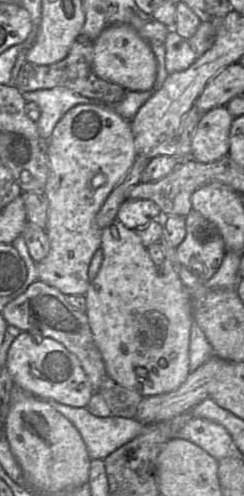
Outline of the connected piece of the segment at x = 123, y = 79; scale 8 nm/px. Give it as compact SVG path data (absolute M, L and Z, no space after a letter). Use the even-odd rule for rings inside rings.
M121 24L104 29L93 45L95 74L127 91L147 91L157 78L157 61L151 46L130 25Z

